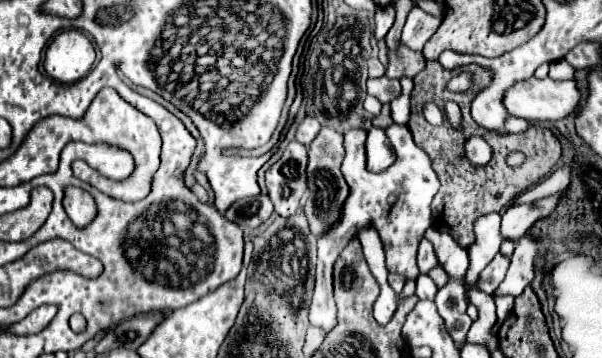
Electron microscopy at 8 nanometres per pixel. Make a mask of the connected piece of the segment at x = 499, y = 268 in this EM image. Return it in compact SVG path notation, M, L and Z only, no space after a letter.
M502 254L494 256L494 260L478 276L476 288L486 294L494 294L494 290L500 286L500 282L508 272L508 266L510 266L510 256L502 256Z

